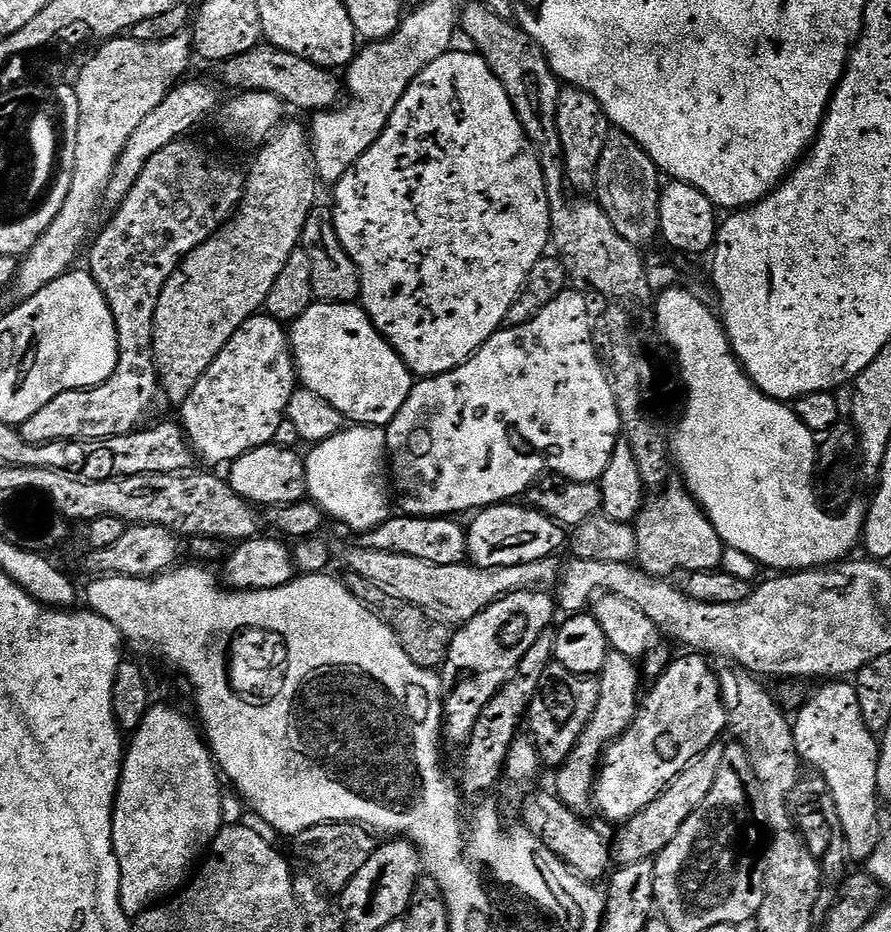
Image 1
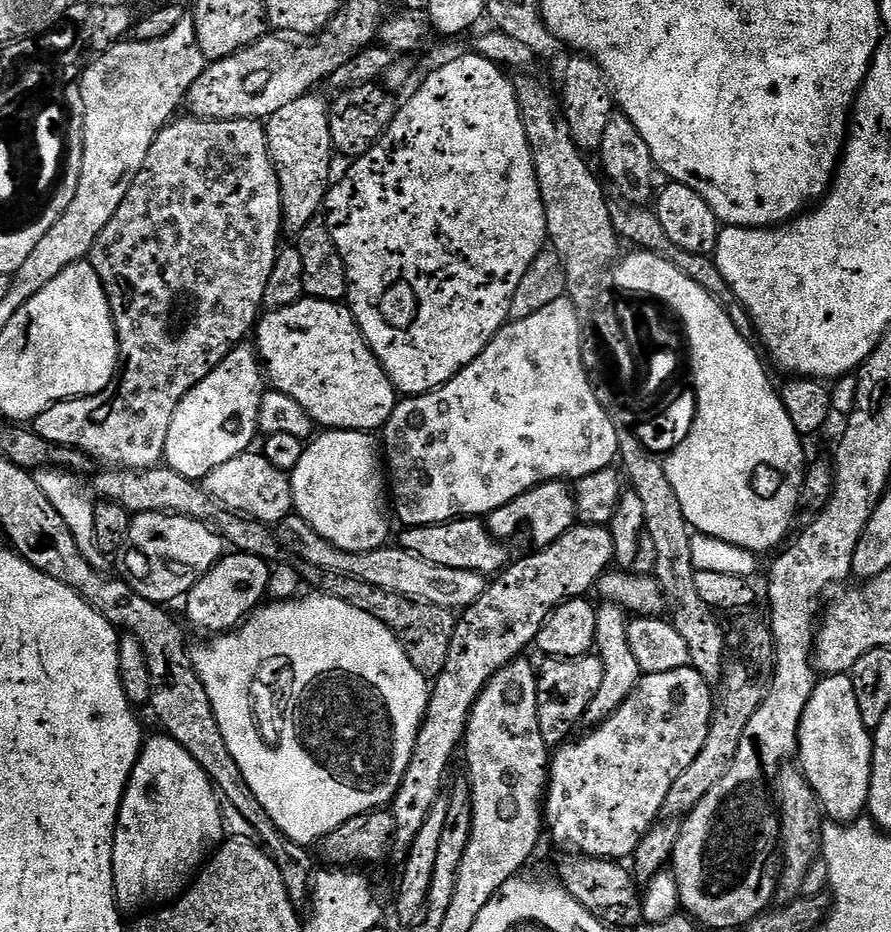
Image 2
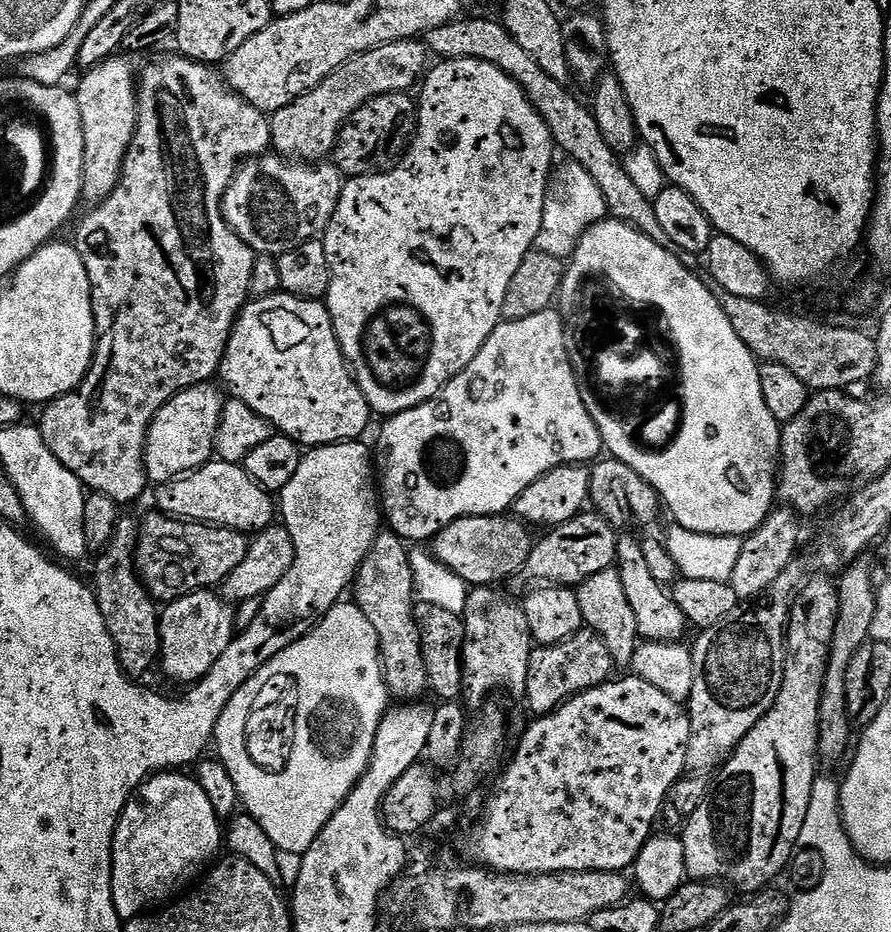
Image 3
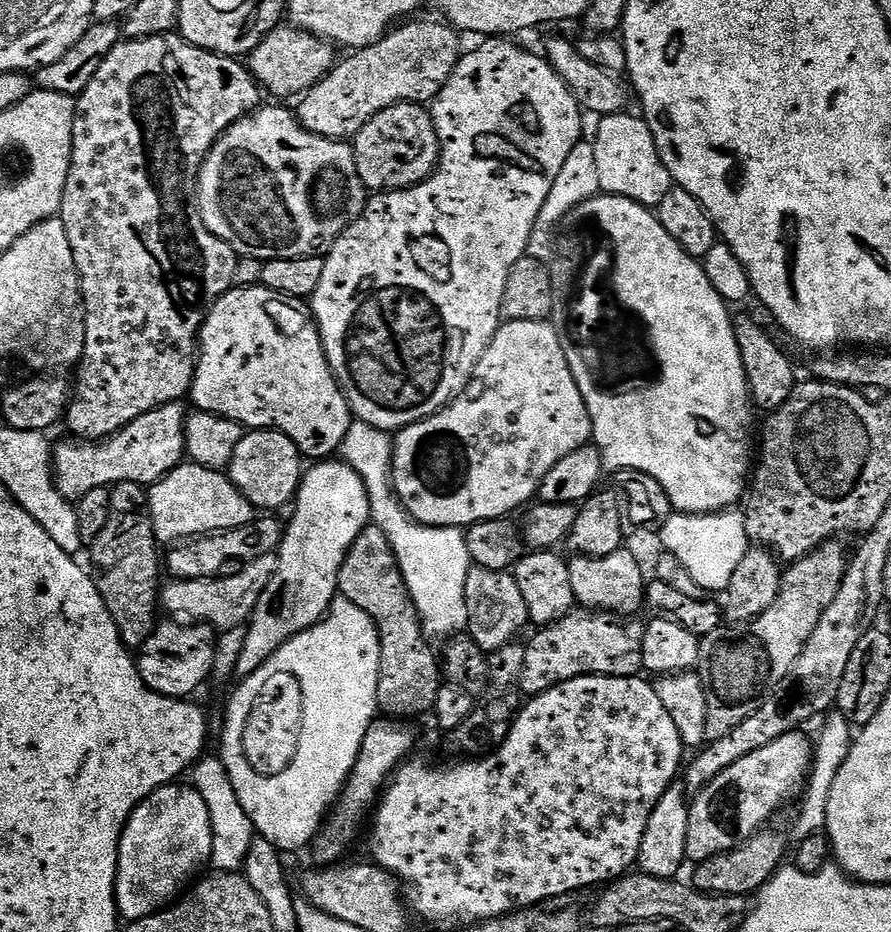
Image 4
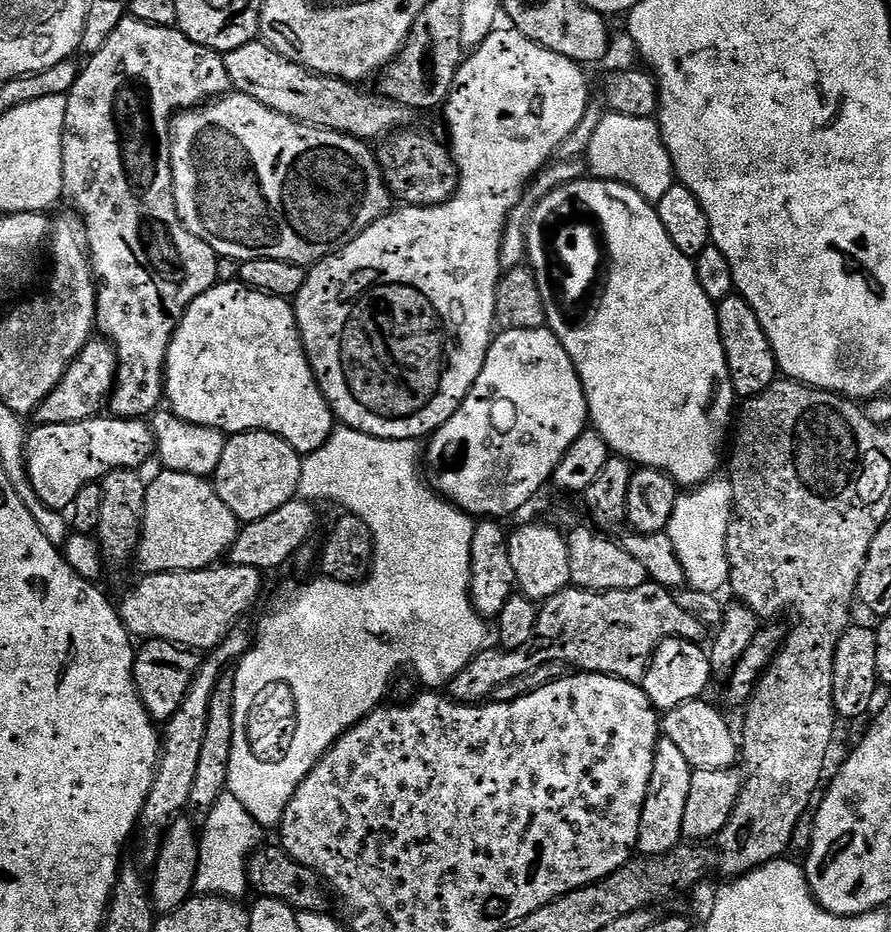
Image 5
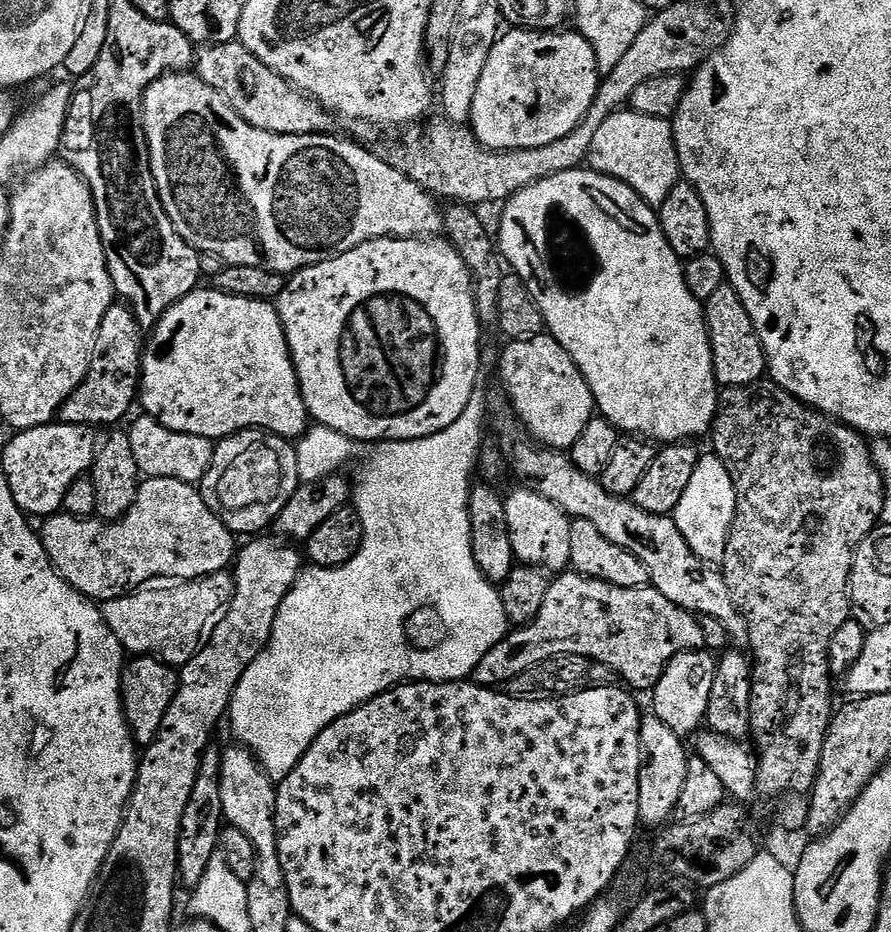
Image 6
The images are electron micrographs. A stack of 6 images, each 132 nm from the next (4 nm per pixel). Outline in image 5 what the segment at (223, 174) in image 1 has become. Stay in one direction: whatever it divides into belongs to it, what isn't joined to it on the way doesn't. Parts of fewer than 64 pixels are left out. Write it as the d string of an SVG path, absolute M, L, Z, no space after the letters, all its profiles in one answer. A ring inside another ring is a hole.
M125 18L110 34L105 45L90 56L88 65L79 69L79 76L74 82L71 92L67 94L66 126L62 138L62 174L64 175L64 196L73 204L75 215L84 221L84 233L88 239L88 254L92 261L92 275L96 286L96 328L101 337L107 338L116 349L118 367L116 381L110 397L110 412L113 417L134 420L148 418L161 407L165 399L164 367L170 350L170 342L176 333L176 327L184 316L184 311L192 305L194 298L198 298L206 290L210 290L218 283L216 276L220 272L221 261L214 249L202 238L194 238L176 213L176 203L172 197L172 167L170 166L170 121L173 116L213 98L219 98L232 88L230 78L226 74L224 56L210 50L206 46L198 46L179 27L155 28L141 20Z

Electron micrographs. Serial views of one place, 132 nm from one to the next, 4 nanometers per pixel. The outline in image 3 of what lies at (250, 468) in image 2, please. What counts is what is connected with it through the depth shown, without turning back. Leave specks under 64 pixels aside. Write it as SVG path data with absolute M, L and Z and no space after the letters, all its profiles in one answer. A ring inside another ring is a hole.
M213 458L201 468L185 472L175 480L167 480L155 491L155 507L165 516L233 528L235 532L261 532L264 528L271 528L278 516L278 504L273 493L263 488L243 466L219 458Z

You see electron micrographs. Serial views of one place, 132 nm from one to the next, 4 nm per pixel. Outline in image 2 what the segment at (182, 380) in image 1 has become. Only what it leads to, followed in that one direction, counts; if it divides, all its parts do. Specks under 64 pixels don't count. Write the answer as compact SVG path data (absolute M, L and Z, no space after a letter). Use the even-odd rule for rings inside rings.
M317 94L294 98L282 110L266 121L268 153L280 176L280 199L282 201L282 224L292 234L301 232L311 220L317 219L324 207L332 176L332 135L328 125L329 101Z

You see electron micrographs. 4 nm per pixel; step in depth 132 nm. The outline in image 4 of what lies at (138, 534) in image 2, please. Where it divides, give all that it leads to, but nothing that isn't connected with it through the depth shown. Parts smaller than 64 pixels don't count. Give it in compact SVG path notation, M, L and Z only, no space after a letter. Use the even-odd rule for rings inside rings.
M253 519L251 524L238 526L229 532L217 532L211 536L193 539L173 547L172 553L166 556L166 572L169 577L177 580L211 580L219 577L231 560L247 562L263 556L271 556L280 547L284 539L285 525L276 520ZM176 548L176 549L175 549ZM224 568L224 569L223 569Z

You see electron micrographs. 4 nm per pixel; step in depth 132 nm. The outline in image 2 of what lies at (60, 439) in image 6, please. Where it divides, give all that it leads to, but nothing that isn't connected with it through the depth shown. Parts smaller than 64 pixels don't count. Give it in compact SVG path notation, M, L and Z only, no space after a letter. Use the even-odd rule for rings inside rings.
M251 343L237 344L234 351L226 354L222 362L198 386L194 386L178 402L178 410L174 410L174 418L170 421L170 434L166 434L166 450L163 463L170 470L182 474L182 478L202 482L210 474L210 470L218 470L222 462L230 462L230 458L238 458L238 454L249 451L253 447L252 439L258 436L260 423L260 403L266 391L266 373L261 365L259 355Z

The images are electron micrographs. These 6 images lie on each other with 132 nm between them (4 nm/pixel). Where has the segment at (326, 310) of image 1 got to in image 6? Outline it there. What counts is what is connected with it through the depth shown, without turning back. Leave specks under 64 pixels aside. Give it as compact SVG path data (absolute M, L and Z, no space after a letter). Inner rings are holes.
M197 287L186 298L182 298L166 315L156 324L151 333L152 341L147 341L142 357L142 375L140 377L139 403L144 403L143 411L153 416L162 426L166 426L175 432L182 434L194 434L213 442L219 442L225 436L232 436L235 432L242 432L246 428L258 428L265 432L273 432L275 436L285 438L299 438L308 431L310 417L308 407L300 393L300 379L296 376L296 367L292 361L292 352L288 349L288 339L284 333L284 327L280 321L280 314L276 310L275 303L254 298L242 298L231 296L225 292L217 292L215 287Z

